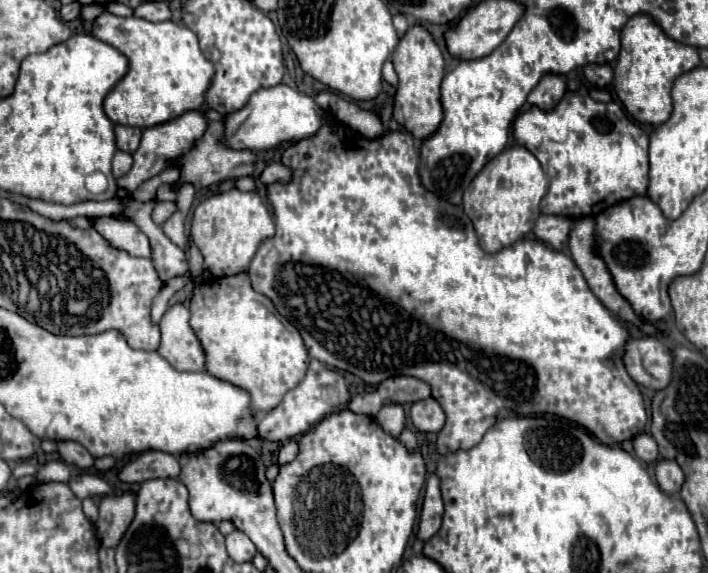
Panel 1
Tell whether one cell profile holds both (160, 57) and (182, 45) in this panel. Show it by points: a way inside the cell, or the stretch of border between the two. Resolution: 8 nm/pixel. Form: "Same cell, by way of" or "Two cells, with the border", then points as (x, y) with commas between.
Same cell, by way of (165, 51), (179, 54)

